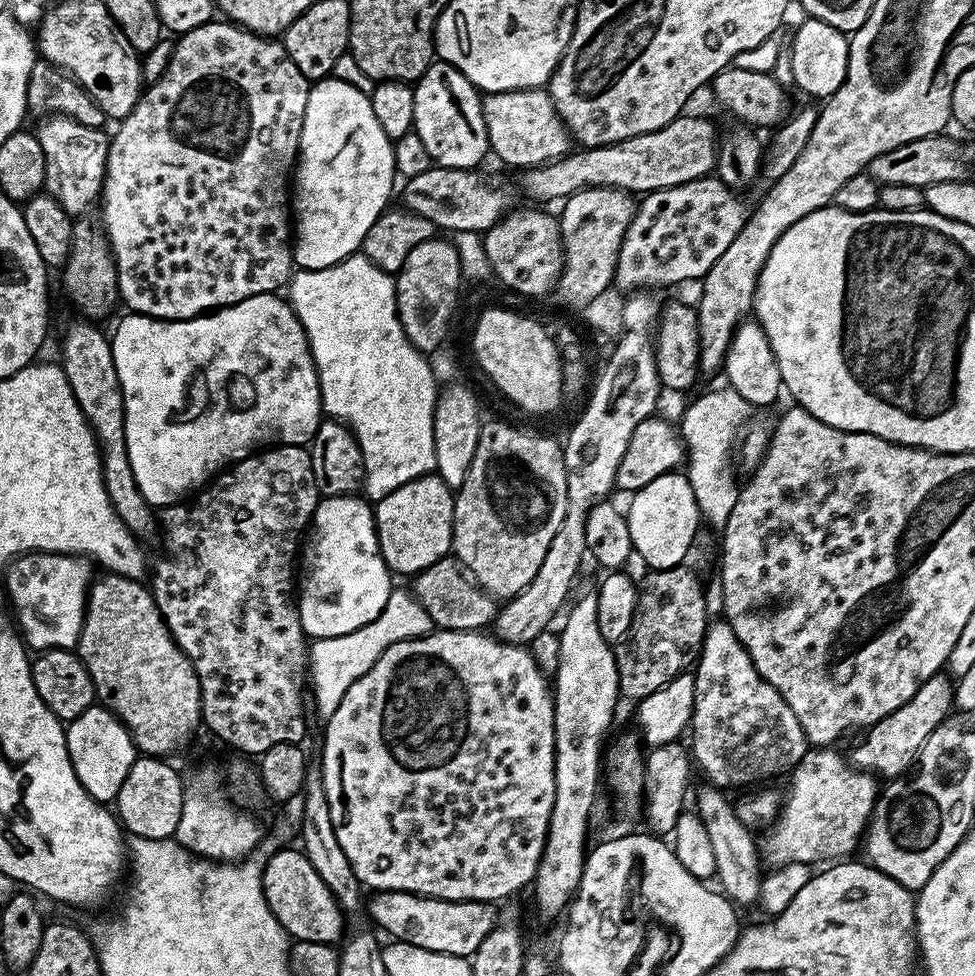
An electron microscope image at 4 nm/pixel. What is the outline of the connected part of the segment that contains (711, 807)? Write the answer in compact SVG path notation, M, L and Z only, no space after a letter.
M703 786L695 789L695 811L702 818L706 826L706 834L710 834L710 843L714 849L715 879L720 880L719 887L725 896L737 906L743 904L755 905L760 899L760 884L762 879L762 857L758 851L758 840L753 829L748 828L736 817L733 801L727 800L725 793L719 788Z

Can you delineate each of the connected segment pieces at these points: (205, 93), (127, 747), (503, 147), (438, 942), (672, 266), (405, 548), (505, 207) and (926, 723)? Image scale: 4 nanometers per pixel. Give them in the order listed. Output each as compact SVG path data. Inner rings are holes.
M214 18L208 24L185 32L173 43L170 66L166 66L162 78L143 89L140 101L136 103L132 113L119 121L117 128L120 129L116 133L111 133L108 146L102 193L102 227L108 235L108 244L116 263L120 300L123 307L124 304L128 307L125 309L129 313L152 316L155 320L189 320L195 316L203 316L206 312L215 312L217 308L237 304L246 298L254 298L254 294L279 293L291 281L294 275L294 228L290 223L288 176L290 180L290 173L298 164L302 118L306 118L309 87L310 81L302 74L302 70L298 70L298 66L294 66L294 62L290 62L290 54L286 54L279 39L251 32L250 29L241 28L239 24L224 18Z
M103 706L87 708L67 725L66 746L74 774L78 774L78 782L82 782L84 789L98 801L115 801L122 782L126 782L126 774L130 774L130 766L138 759L136 743L120 717Z
M527 88L513 92L490 92L483 97L482 114L486 122L491 155L515 170L562 160L570 151L568 127L554 110L554 102L544 88Z
M376 892L373 897L367 901L366 911L381 933L389 932L393 941L402 944L451 956L471 958L498 919L497 909L483 900L443 900L409 892Z
M709 174L698 178L694 182L682 182L682 186L670 186L663 188L657 192L649 192L637 203L636 213L630 222L630 226L626 230L626 234L622 238L622 246L618 254L618 262L616 263L616 279L615 287L632 288L628 290L657 290L656 288L668 288L671 284L684 284L687 280L703 281L704 275L710 270L710 266L714 266L714 262L718 262L718 258L726 250L726 246L730 246L730 242L734 242L734 238L738 238L738 234L742 230L744 223L748 221L749 205L744 205L739 200L737 193L733 189L728 188L720 181L719 176Z
M435 474L414 478L375 501L378 546L389 572L412 578L452 552L455 501L454 489Z
M433 166L423 174L403 181L402 204L407 211L430 218L438 230L445 228L448 234L462 231L483 234L515 209L512 207L516 204L518 188L513 181L512 184L500 176L483 176L480 170Z
M944 674L931 676L929 680L922 682L922 686L918 686L910 702L898 706L894 714L882 718L863 733L864 741L853 750L852 756L850 755L851 763L880 778L903 776L915 765L916 757L920 754L920 747L924 745L926 738L930 738L933 730L943 720L948 719L953 708L953 681Z

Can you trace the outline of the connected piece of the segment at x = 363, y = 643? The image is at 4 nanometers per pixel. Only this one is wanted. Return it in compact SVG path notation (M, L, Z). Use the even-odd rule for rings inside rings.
M396 586L393 587L382 614L378 614L374 622L366 622L366 626L358 626L358 630L350 630L350 634L338 634L338 638L312 640L308 649L308 664L312 668L312 692L316 695L316 708L320 711L321 721L327 722L332 717L334 710L338 710L342 703L342 698L346 698L346 690L350 690L350 686L354 686L354 682L358 682L358 678L362 678L362 674L366 674L366 670L370 670L370 666L374 666L374 662L378 662L378 658L382 658L382 654L387 648L394 646L394 642L427 636L433 628L430 614L422 610L411 591L407 587Z

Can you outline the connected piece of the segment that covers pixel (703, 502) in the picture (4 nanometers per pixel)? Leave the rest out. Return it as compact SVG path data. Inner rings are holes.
M723 386L698 397L684 412L678 430L686 451L686 475L697 500L701 517L716 532L723 531L729 521L739 492L730 466L730 452L735 449L741 430L751 421L754 406L731 386Z

